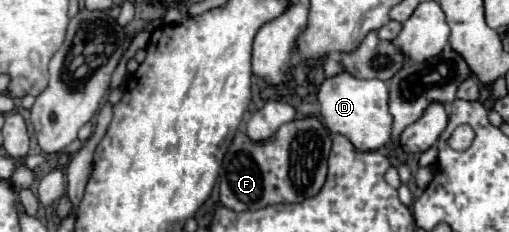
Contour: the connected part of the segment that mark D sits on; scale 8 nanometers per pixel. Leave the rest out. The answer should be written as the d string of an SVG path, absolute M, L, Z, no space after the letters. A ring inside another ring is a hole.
M341 72L321 84L317 98L325 126L347 136L357 150L379 150L389 142L393 120L389 114L389 88L383 80L357 80L349 72Z

